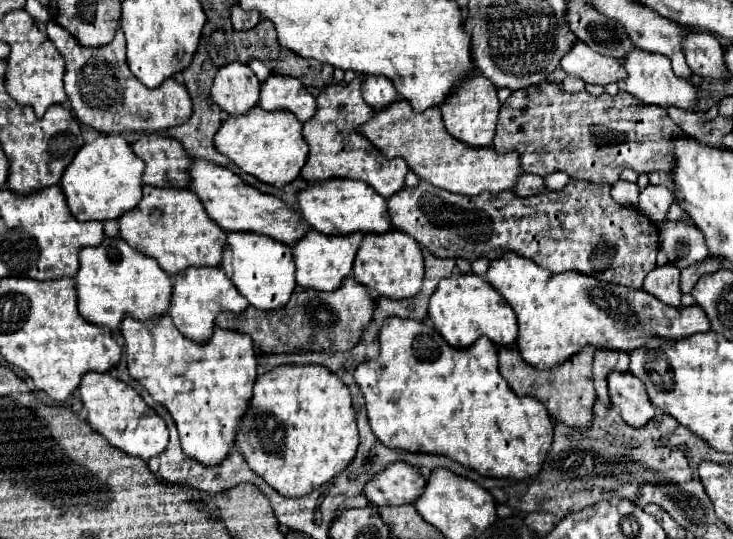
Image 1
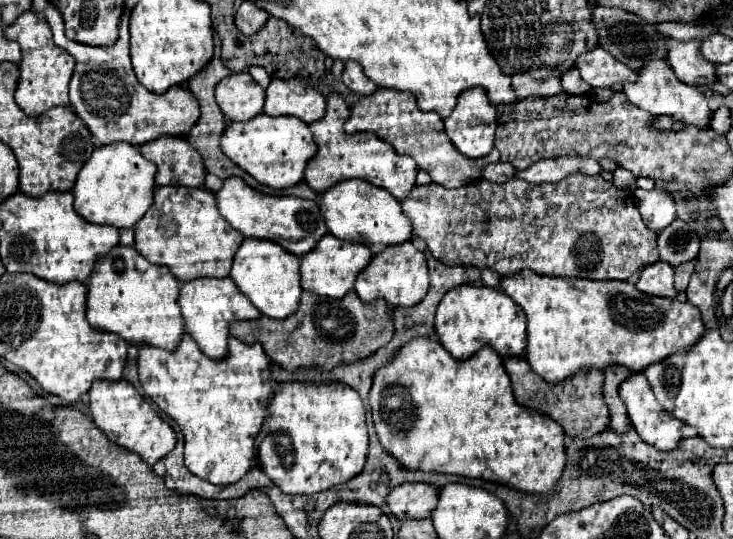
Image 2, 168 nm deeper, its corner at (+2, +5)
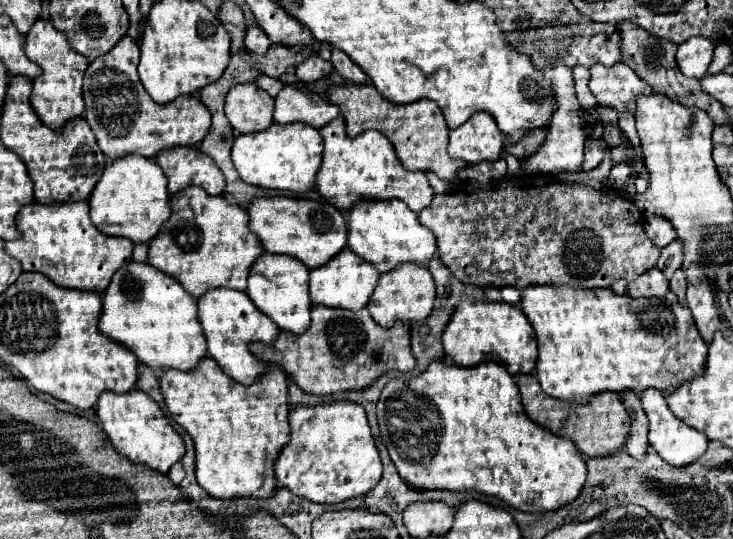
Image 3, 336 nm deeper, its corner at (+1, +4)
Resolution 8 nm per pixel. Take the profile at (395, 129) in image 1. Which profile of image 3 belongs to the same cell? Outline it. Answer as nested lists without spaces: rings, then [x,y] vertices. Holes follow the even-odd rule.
[[[345,84],[345,86],[331,86],[327,90],[329,102],[341,106],[341,114],[347,122],[347,134],[357,136],[363,130],[375,128],[381,134],[385,134],[391,144],[395,146],[395,152],[399,160],[409,170],[431,170],[443,180],[457,182],[459,170],[465,168],[463,162],[453,160],[447,154],[447,124],[443,118],[443,112],[437,108],[437,104],[429,100],[417,100],[411,104],[395,104],[389,102],[385,96],[381,96],[373,84]]]

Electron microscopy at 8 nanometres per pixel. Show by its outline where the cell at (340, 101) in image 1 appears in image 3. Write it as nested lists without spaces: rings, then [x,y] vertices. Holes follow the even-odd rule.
[[[339,114],[335,120],[325,124],[321,130],[325,140],[323,162],[315,178],[315,186],[319,194],[339,210],[347,210],[349,204],[357,202],[359,198],[373,198],[373,200],[389,200],[397,198],[403,200],[413,212],[425,208],[431,198],[433,190],[427,182],[425,172],[421,170],[407,170],[395,154],[393,144],[377,130],[365,130],[355,138],[345,134],[345,120]]]

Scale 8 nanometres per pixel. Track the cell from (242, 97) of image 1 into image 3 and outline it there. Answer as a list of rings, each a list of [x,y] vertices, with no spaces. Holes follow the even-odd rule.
[[[235,84],[225,98],[225,116],[237,134],[265,130],[273,122],[273,98],[257,84]]]

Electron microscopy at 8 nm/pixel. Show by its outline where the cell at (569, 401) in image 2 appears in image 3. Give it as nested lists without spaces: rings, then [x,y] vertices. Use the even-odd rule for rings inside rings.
[[[517,374],[515,382],[521,392],[527,416],[543,428],[551,430],[553,434],[571,438],[585,456],[607,456],[609,452],[615,452],[625,444],[625,436],[629,432],[629,414],[625,412],[615,392],[599,392],[585,404],[579,404],[545,396],[535,374]]]

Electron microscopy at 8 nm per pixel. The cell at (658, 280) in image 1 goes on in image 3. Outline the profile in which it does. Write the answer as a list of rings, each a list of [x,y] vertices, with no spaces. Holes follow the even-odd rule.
[[[657,266],[641,274],[641,278],[629,282],[629,288],[627,288],[627,294],[633,298],[639,298],[639,296],[663,298],[667,292],[669,292],[669,280]]]

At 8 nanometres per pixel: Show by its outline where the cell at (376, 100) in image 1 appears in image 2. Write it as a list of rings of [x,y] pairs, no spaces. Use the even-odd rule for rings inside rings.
[[[346,61],[344,63],[344,73],[342,73],[342,81],[346,83],[346,87],[350,91],[354,91],[356,95],[370,95],[376,91],[376,85],[364,75],[362,67],[356,61]]]

